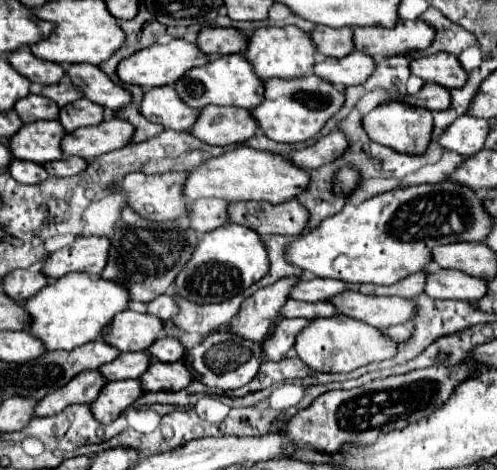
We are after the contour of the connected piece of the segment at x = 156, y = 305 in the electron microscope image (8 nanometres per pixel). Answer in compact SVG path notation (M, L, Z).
M160 295L158 299L154 299L154 301L148 303L148 313L156 315L156 317L160 317L164 321L168 321L168 319L172 319L172 317L178 315L178 303L170 295Z

